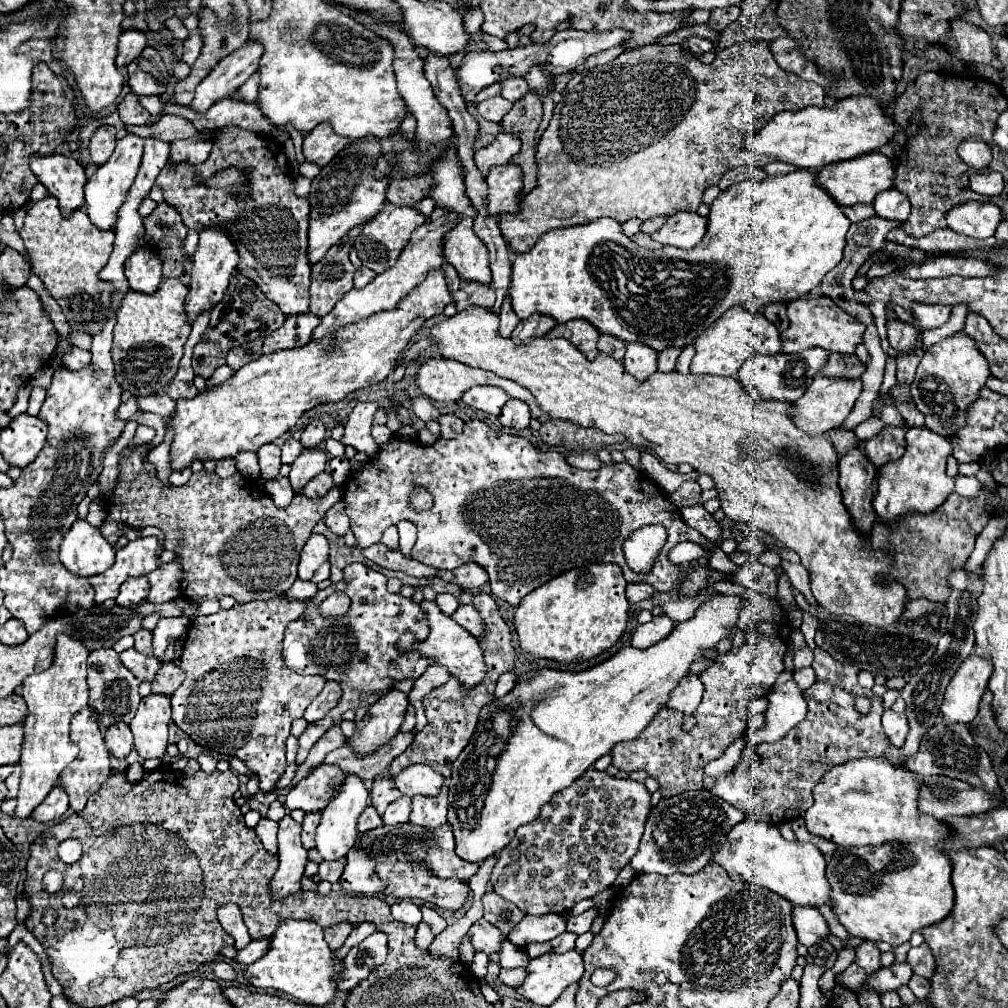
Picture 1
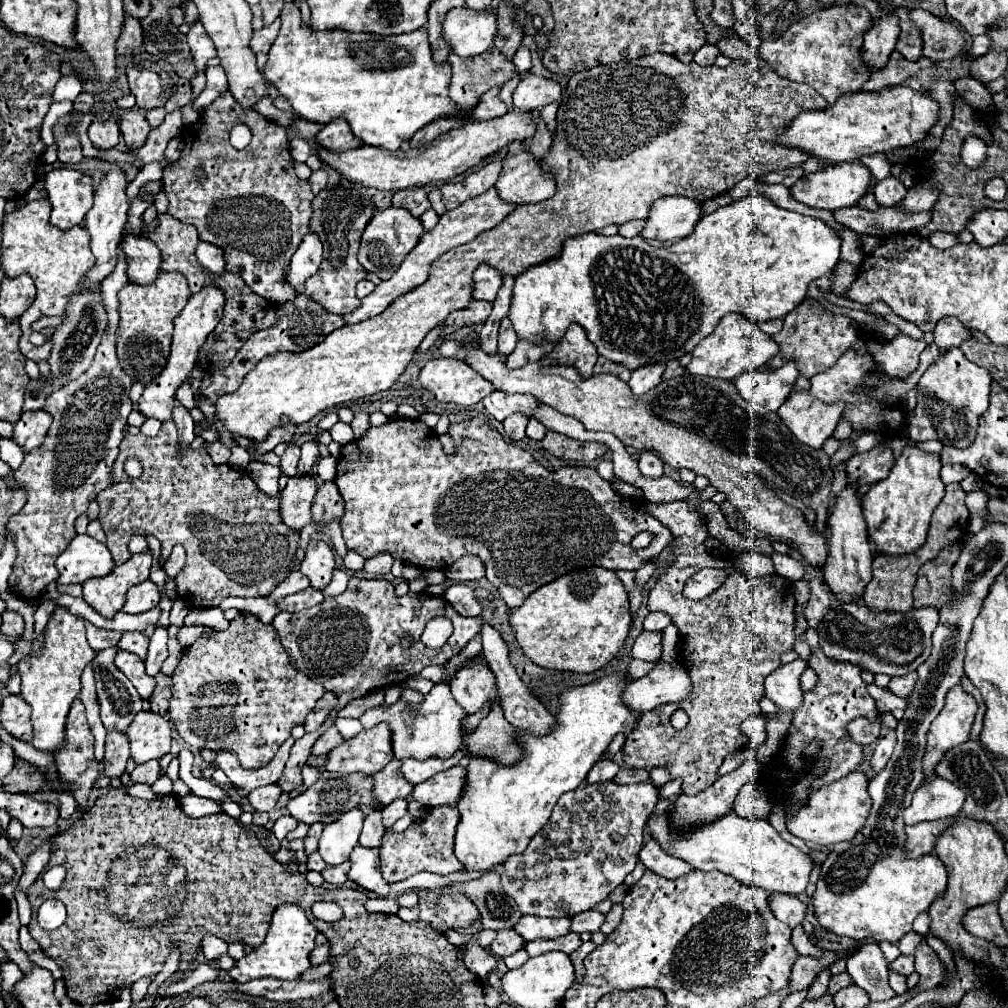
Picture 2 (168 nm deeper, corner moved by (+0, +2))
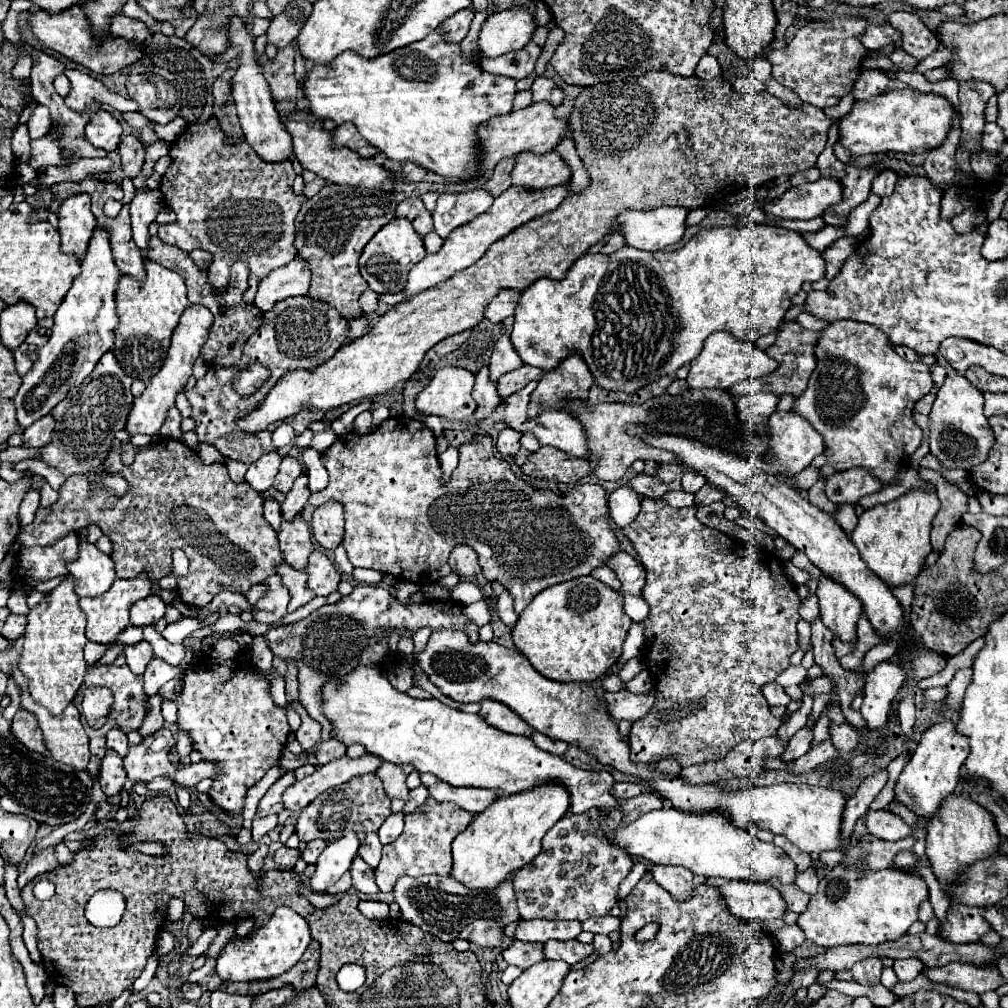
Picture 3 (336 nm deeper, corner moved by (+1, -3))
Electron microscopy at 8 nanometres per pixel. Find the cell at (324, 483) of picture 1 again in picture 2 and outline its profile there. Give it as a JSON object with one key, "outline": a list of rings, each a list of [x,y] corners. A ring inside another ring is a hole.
{"outline":[[[325,482],[317,490],[311,512],[313,512],[313,522],[319,526],[325,526],[337,518],[343,518],[345,508],[343,508],[341,494],[339,494],[335,482]]]}

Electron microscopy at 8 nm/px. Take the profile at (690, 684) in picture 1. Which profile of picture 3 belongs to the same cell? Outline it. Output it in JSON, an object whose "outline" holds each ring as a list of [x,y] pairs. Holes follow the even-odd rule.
{"outline":[[[622,689],[618,693],[606,693],[604,699],[608,703],[608,713],[616,721],[638,721],[642,719],[656,703],[658,689],[652,689],[650,693],[632,693],[628,689]]]}

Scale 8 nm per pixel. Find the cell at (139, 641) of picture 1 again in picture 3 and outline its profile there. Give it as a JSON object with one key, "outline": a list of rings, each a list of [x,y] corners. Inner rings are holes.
{"outline":[[[140,641],[136,645],[128,645],[124,647],[124,655],[126,655],[126,665],[136,673],[136,675],[142,675],[146,665],[150,663],[150,659],[154,657],[152,653],[152,647],[148,641]]]}

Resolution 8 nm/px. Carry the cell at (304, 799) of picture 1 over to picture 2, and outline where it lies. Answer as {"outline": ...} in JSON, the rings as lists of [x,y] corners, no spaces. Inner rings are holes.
{"outline":[[[323,772],[319,776],[319,780],[307,792],[289,800],[287,812],[297,822],[305,822],[307,826],[311,826],[315,822],[329,824],[329,822],[337,820],[341,814],[345,814],[345,810],[353,810],[353,808],[359,808],[359,806],[371,806],[371,808],[377,808],[377,810],[383,808],[383,804],[379,804],[375,794],[373,794],[373,778],[371,776]]]}

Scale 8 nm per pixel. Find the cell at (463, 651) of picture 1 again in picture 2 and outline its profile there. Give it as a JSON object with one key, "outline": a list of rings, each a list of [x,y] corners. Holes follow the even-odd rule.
{"outline":[[[471,664],[459,670],[451,678],[451,694],[467,710],[467,714],[475,714],[487,704],[493,706],[501,702],[493,672],[485,664]]]}

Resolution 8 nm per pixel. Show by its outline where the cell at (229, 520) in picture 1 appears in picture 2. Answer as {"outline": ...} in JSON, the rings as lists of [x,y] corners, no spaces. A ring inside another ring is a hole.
{"outline":[[[163,422],[159,436],[149,438],[145,434],[127,434],[121,442],[119,458],[113,464],[113,486],[97,496],[101,506],[99,522],[107,534],[107,548],[113,554],[113,562],[119,566],[131,558],[129,540],[135,534],[155,536],[161,542],[161,562],[165,562],[175,544],[183,544],[187,550],[185,568],[177,576],[177,592],[191,608],[213,608],[219,606],[227,596],[257,598],[267,596],[275,590],[289,574],[289,564],[295,558],[299,546],[299,532],[287,528],[281,522],[279,498],[269,498],[257,490],[257,484],[245,470],[233,470],[227,464],[217,466],[207,456],[205,448],[181,450],[175,422]],[[129,456],[135,456],[143,464],[139,478],[127,476],[123,464]]]}

